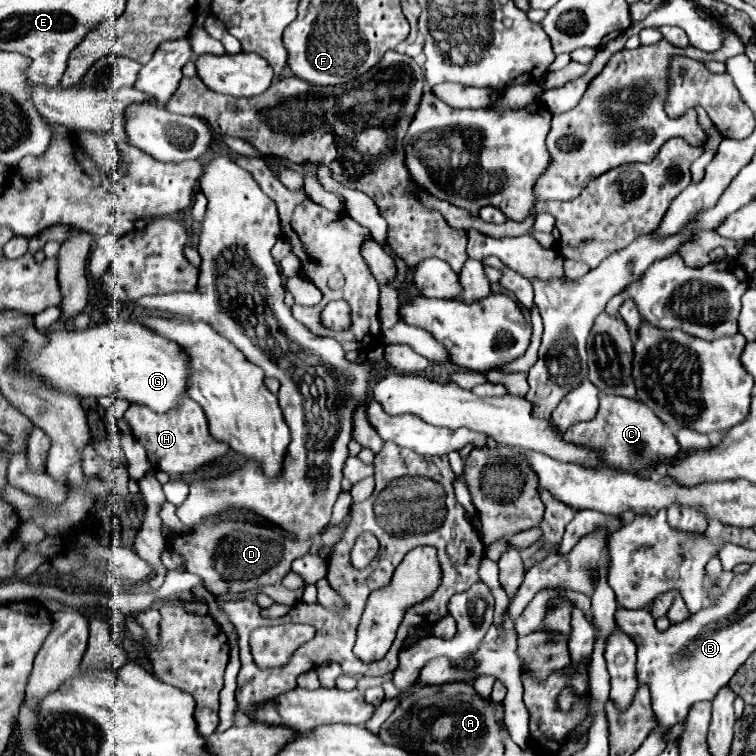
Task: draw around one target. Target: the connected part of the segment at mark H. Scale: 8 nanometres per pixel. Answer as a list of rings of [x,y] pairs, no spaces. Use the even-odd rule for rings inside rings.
[[[182,396],[176,402],[176,406],[164,414],[156,414],[144,404],[132,404],[126,410],[126,418],[130,420],[132,434],[146,448],[148,460],[156,470],[164,470],[172,474],[194,472],[228,452],[228,444],[216,440],[208,432],[208,422],[202,408],[188,396]]]

